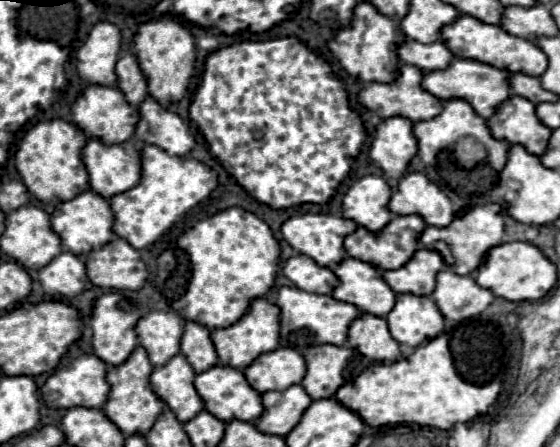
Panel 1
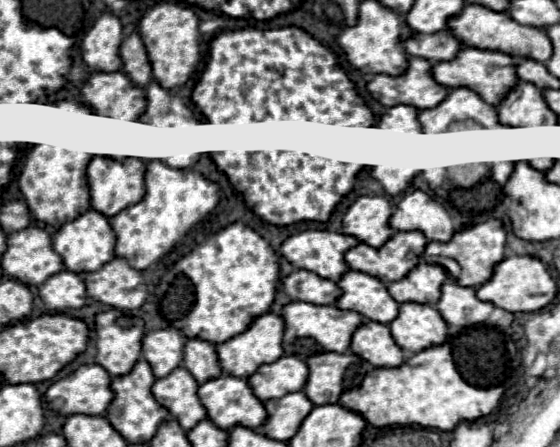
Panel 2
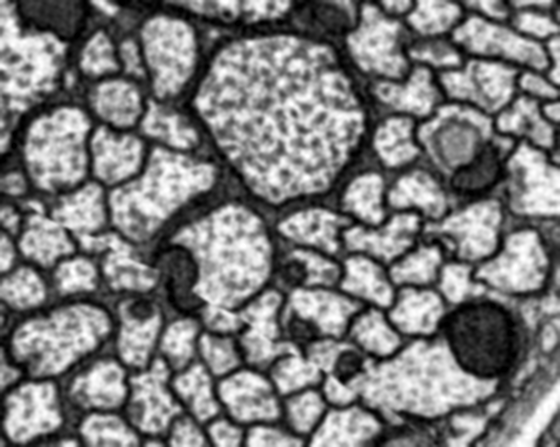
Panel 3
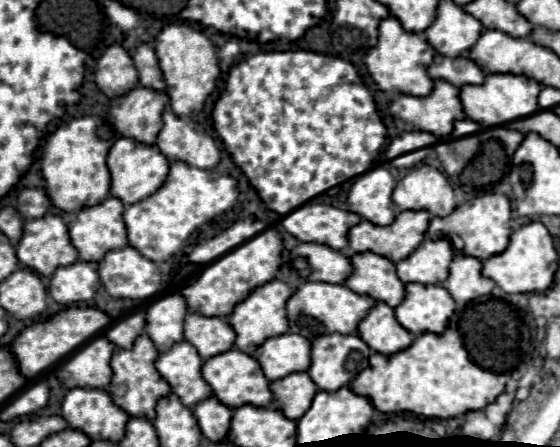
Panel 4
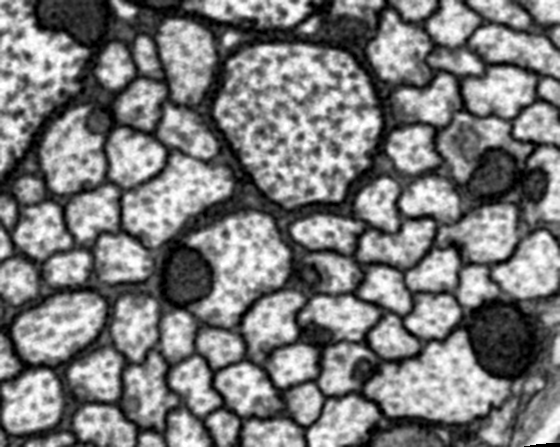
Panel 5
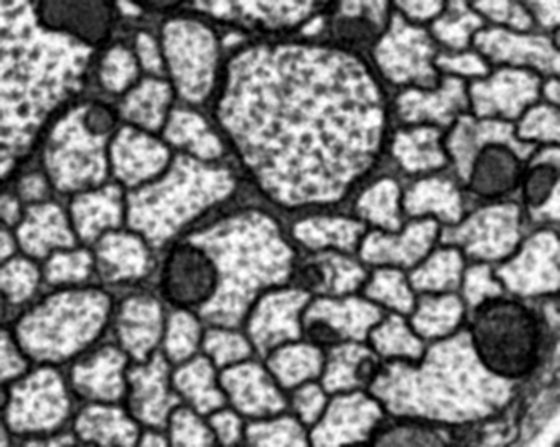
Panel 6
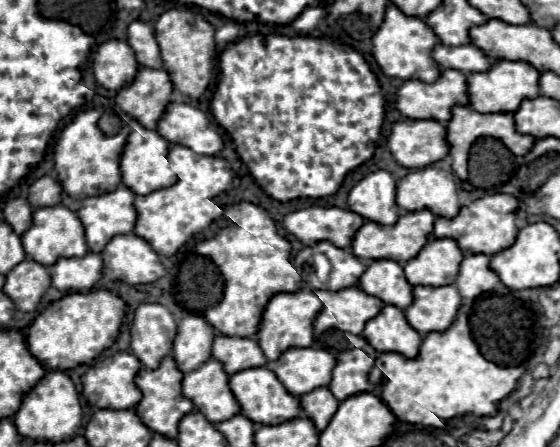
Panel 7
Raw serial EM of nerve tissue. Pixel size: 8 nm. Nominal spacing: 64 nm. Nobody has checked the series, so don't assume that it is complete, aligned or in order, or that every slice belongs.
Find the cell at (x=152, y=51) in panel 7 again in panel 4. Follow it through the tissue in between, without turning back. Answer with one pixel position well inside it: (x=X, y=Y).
(x=145, y=58)

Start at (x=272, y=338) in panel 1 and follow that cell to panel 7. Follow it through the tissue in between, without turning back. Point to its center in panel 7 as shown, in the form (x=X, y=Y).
(x=286, y=324)

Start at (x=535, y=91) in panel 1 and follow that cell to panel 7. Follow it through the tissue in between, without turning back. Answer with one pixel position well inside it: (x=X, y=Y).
(x=553, y=86)

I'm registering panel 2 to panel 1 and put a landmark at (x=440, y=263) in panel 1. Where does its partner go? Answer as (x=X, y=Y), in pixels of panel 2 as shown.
(x=439, y=276)

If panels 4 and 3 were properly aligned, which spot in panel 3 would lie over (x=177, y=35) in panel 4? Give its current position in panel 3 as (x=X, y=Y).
(x=163, y=22)

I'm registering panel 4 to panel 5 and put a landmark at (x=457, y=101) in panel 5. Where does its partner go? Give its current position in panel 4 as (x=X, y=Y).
(x=463, y=111)

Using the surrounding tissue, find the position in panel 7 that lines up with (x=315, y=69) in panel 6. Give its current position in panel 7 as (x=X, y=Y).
(x=308, y=62)

